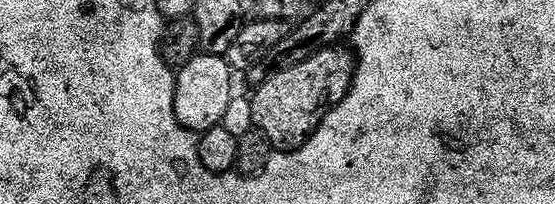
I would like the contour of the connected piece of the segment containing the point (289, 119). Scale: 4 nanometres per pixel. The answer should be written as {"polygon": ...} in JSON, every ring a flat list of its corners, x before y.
{"polygon":[[348,48,321,49,311,59,299,63,299,67,270,72,256,86,257,94,251,97,253,124,256,132,274,150,300,149,314,133,317,125,348,95,353,85,355,57]]}

